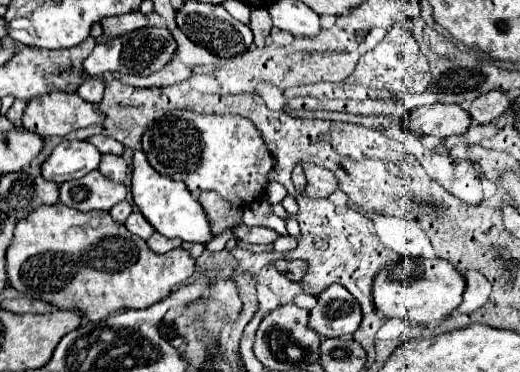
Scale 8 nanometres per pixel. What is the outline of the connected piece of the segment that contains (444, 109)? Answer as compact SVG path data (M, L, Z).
M432 104L420 106L406 114L404 126L412 132L434 134L434 136L452 136L464 134L472 124L472 118L462 106L454 104Z

